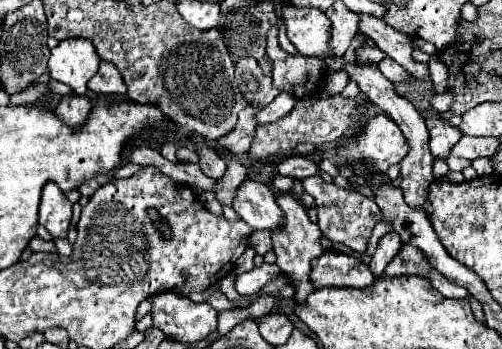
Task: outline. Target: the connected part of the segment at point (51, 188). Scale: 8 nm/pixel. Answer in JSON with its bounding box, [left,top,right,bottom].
[40,182,72,238]

